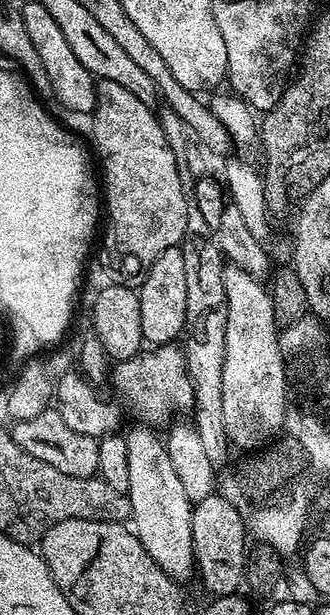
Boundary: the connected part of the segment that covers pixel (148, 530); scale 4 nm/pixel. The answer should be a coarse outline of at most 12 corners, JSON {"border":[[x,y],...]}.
{"border":[[134,424],[131,528],[178,583],[195,573],[193,506],[164,440]]}

